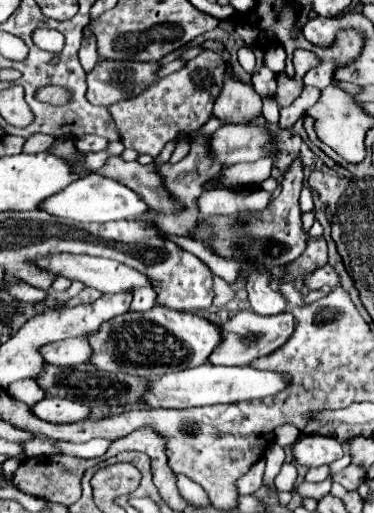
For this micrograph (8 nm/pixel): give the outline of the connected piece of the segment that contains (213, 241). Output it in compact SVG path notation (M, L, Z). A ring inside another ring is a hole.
M294 161L290 171L284 175L280 195L264 209L264 211L246 211L244 215L228 217L228 215L210 215L198 219L194 227L194 241L206 243L216 255L252 263L258 267L284 267L298 259L306 245L308 235L302 227L302 211L300 211L300 191L302 191L302 163Z

